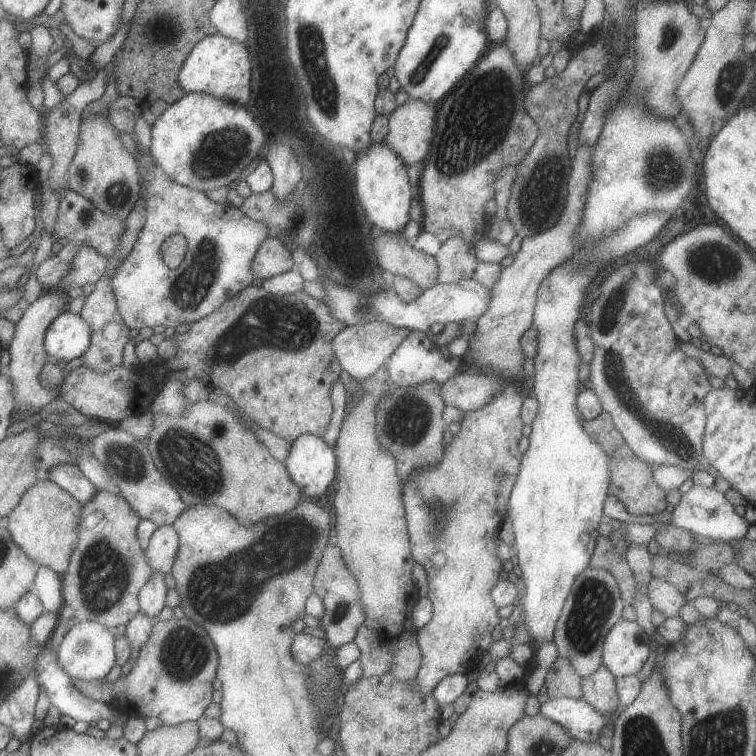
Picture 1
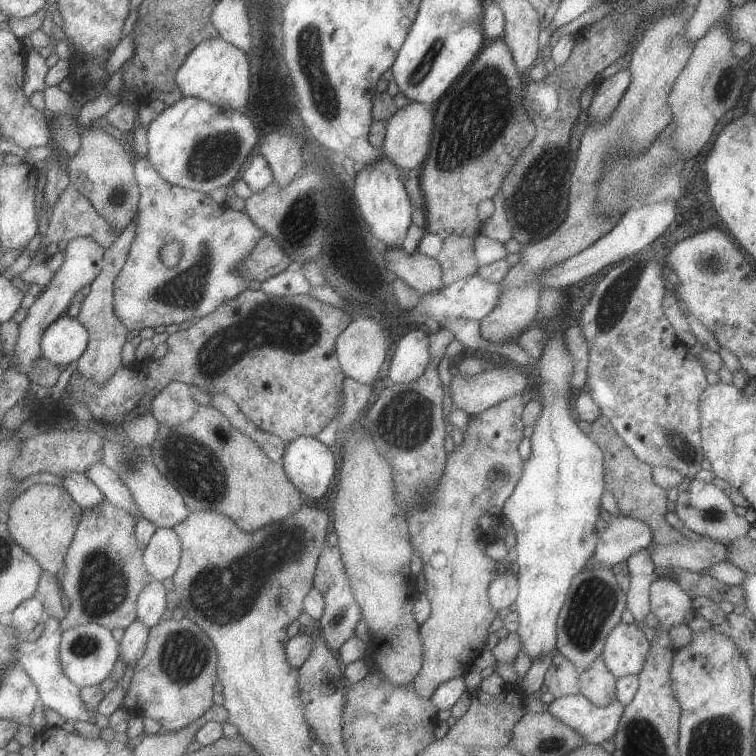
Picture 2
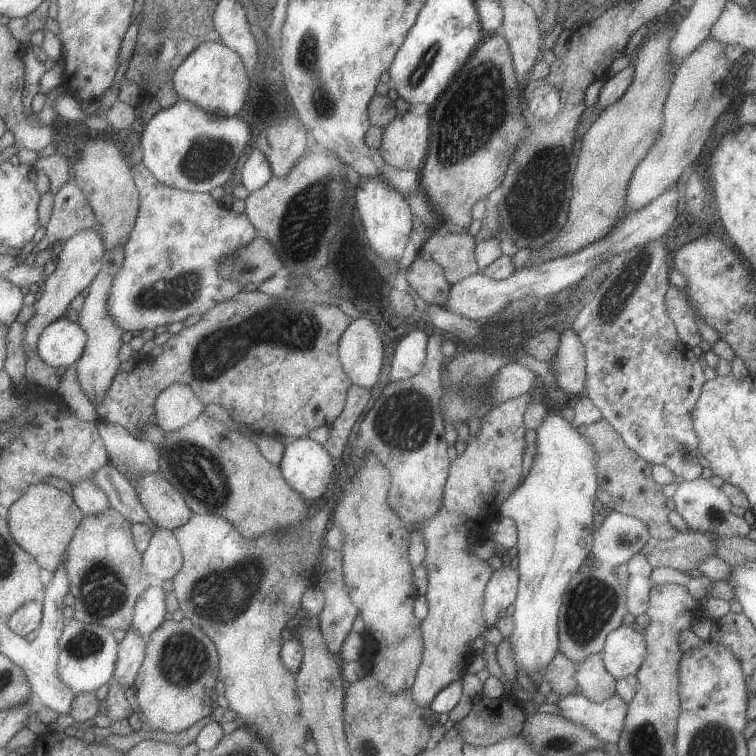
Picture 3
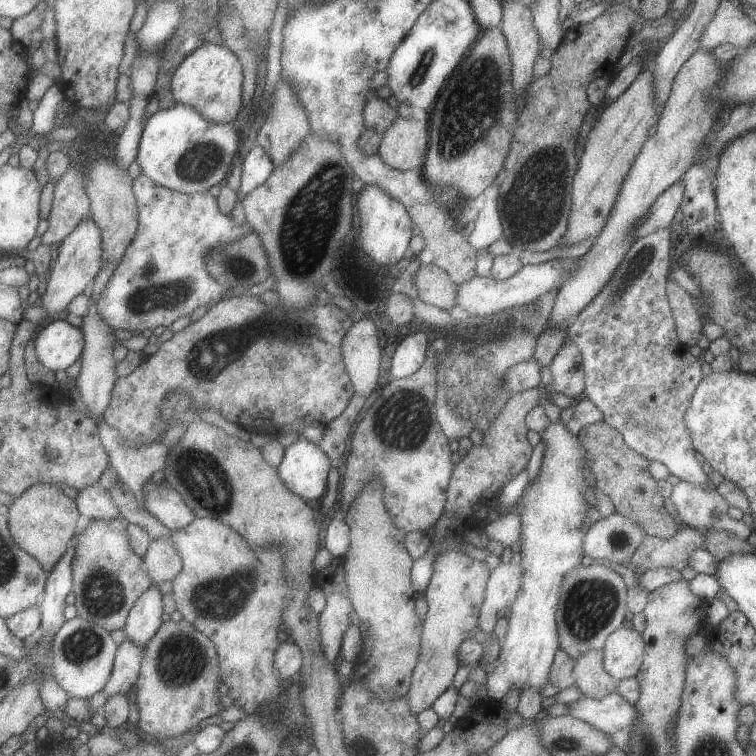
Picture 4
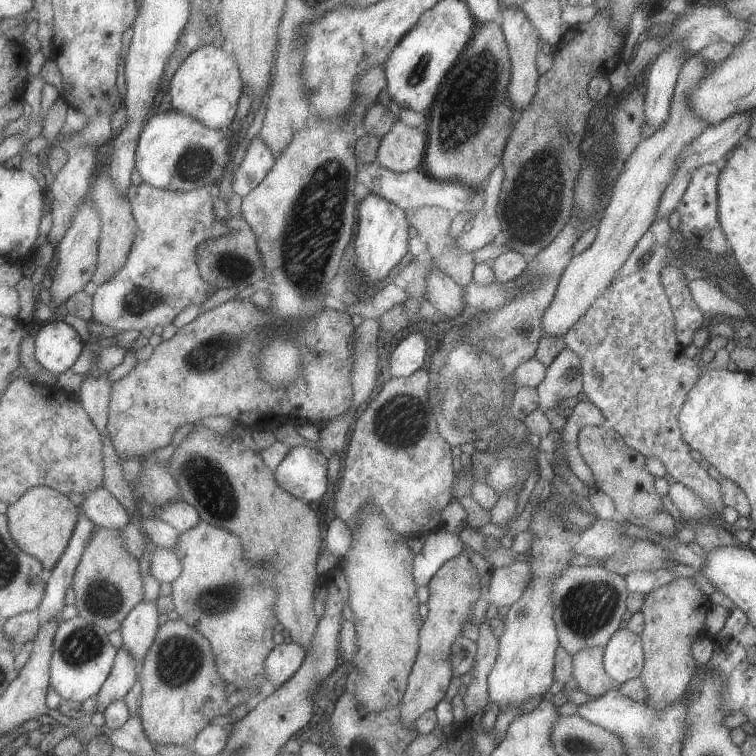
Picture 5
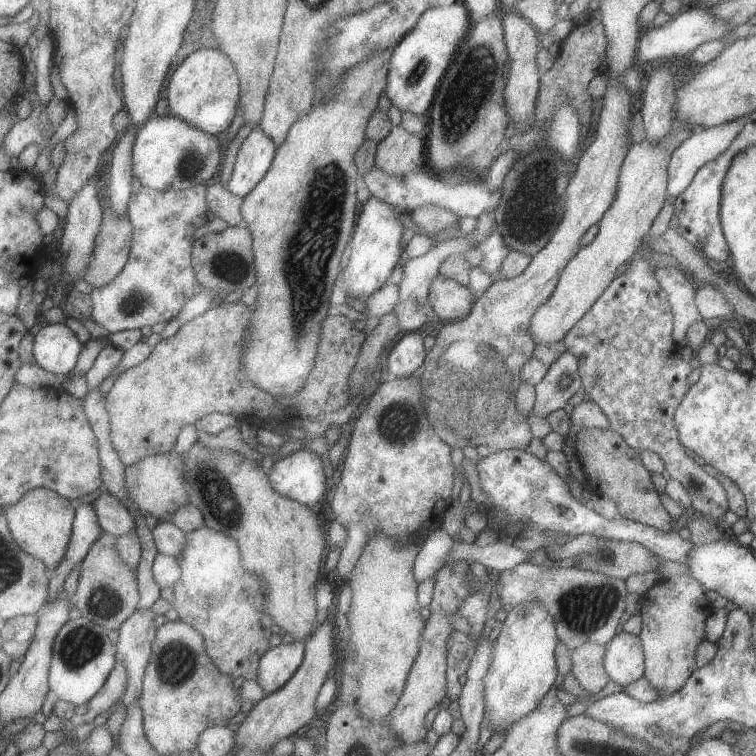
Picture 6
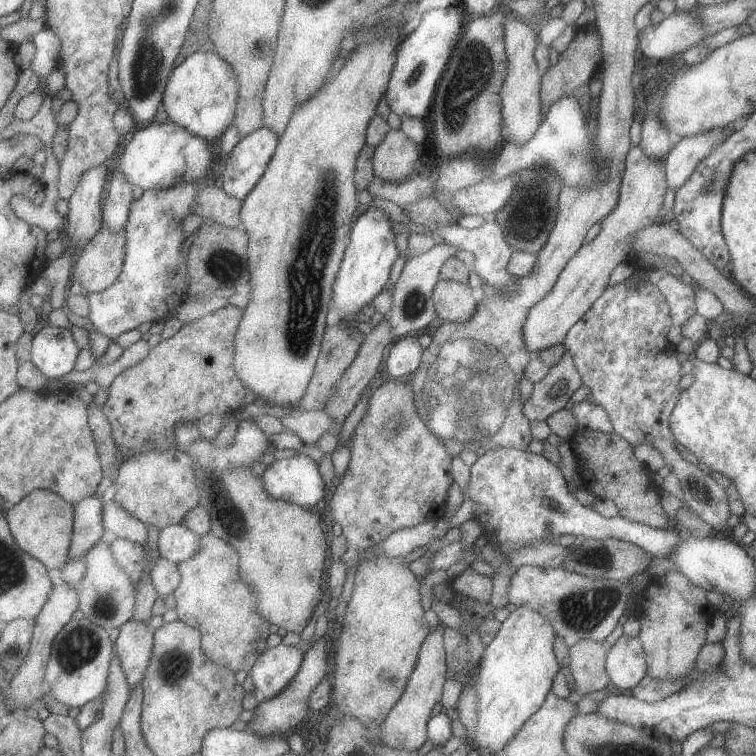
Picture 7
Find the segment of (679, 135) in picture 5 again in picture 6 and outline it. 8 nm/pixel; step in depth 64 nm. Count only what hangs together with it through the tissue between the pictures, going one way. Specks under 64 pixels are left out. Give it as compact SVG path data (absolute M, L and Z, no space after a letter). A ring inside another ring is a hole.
M672 118L670 129L663 138L655 142L640 141L628 148L619 167L614 197L597 222L596 235L567 262L553 292L531 317L530 333L536 344L562 340L565 333L609 286L617 267L627 262L637 250L665 202L670 156L694 131L687 123Z

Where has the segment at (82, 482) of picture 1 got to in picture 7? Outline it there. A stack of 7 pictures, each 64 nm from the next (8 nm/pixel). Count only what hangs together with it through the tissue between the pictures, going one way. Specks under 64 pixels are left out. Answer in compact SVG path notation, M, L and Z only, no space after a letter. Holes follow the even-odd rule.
M112 495L105 498L102 519L105 528L111 530L117 537L136 540L143 546L149 543L147 525L139 517L127 512Z

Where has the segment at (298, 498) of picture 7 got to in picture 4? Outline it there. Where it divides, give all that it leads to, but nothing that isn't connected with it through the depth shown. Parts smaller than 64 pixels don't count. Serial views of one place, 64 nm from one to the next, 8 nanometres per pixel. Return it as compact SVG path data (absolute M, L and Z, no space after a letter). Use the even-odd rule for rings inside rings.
M300 437L284 449L278 471L287 486L309 502L327 494L329 472L335 465L321 445Z

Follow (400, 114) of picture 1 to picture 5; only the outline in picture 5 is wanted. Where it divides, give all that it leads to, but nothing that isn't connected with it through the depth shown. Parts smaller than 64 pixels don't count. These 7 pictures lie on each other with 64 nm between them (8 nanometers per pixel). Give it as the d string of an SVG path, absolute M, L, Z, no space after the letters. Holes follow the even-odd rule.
M396 119L380 138L376 161L389 170L404 173L421 165L428 136L419 127L407 126Z

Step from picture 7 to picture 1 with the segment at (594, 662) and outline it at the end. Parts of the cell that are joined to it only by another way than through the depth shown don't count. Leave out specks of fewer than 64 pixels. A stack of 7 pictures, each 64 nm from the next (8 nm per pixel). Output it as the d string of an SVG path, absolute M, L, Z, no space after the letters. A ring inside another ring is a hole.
M601 664L588 677L581 678L582 699L604 715L614 715L621 704L614 685L614 676Z

